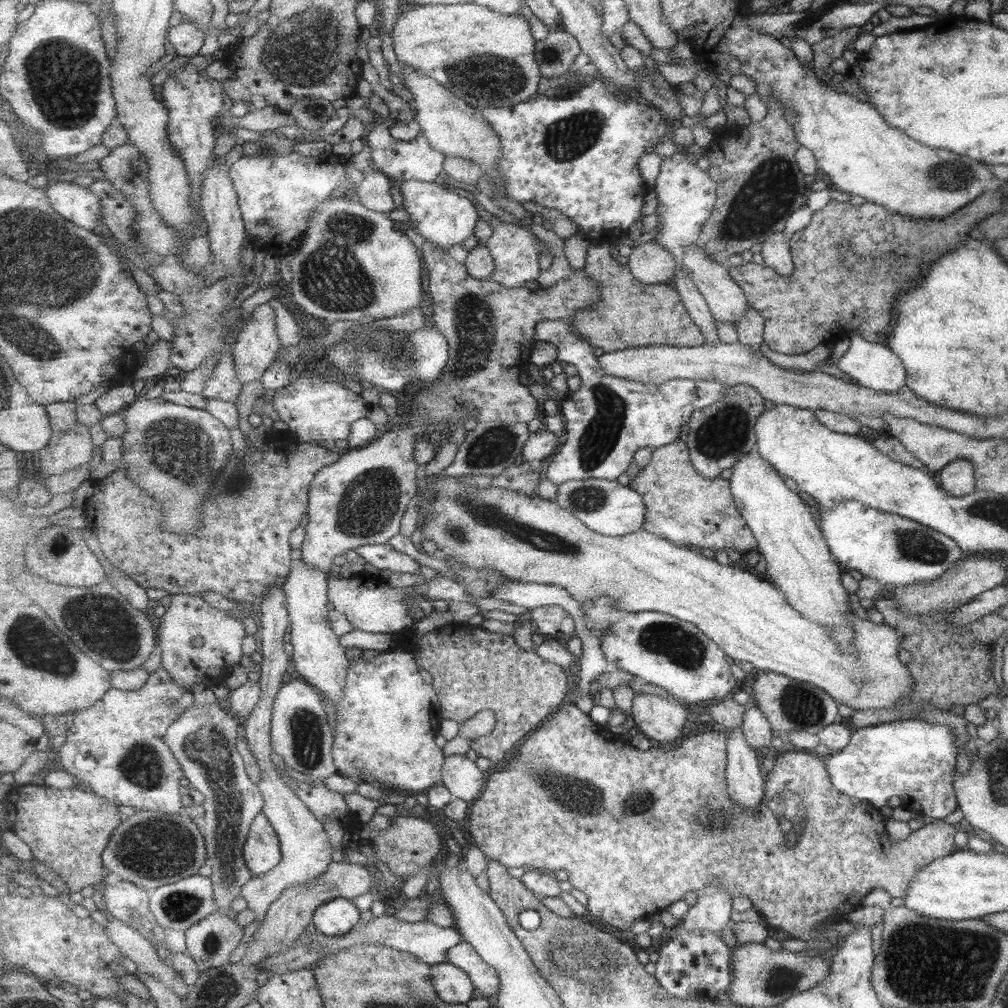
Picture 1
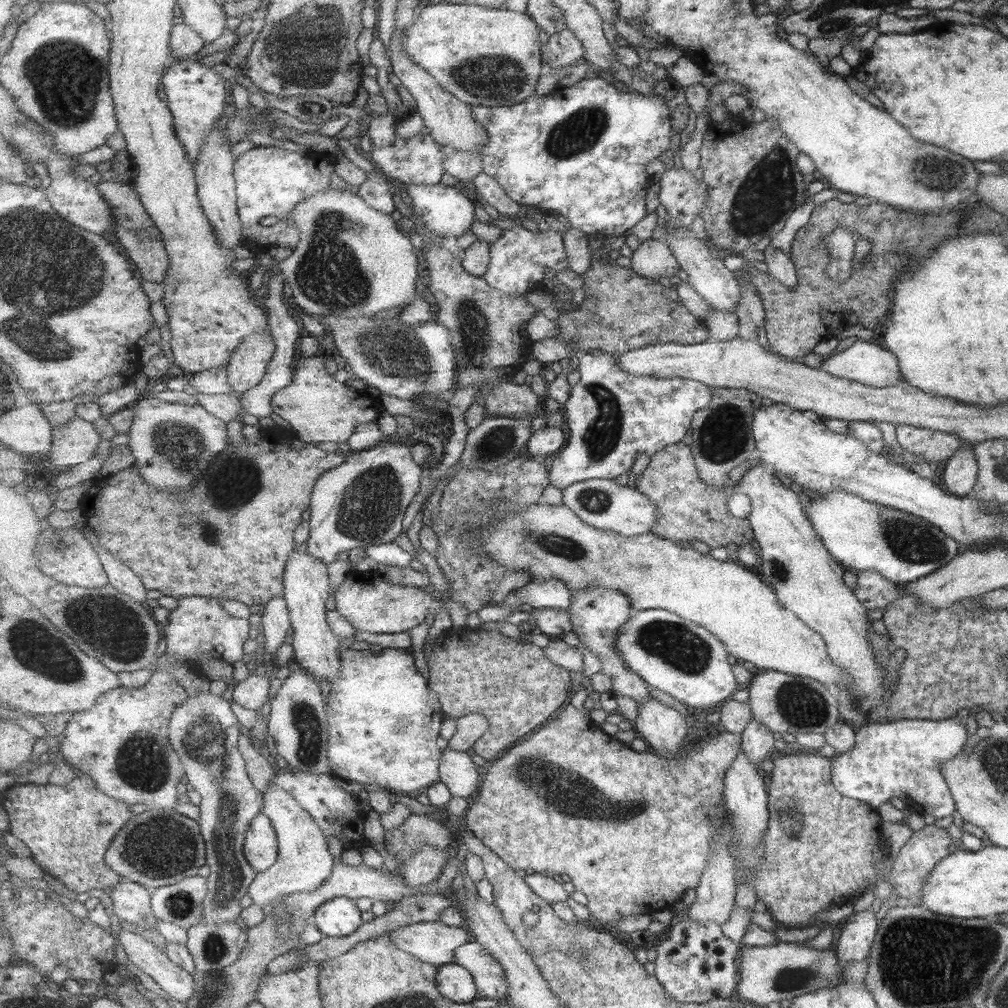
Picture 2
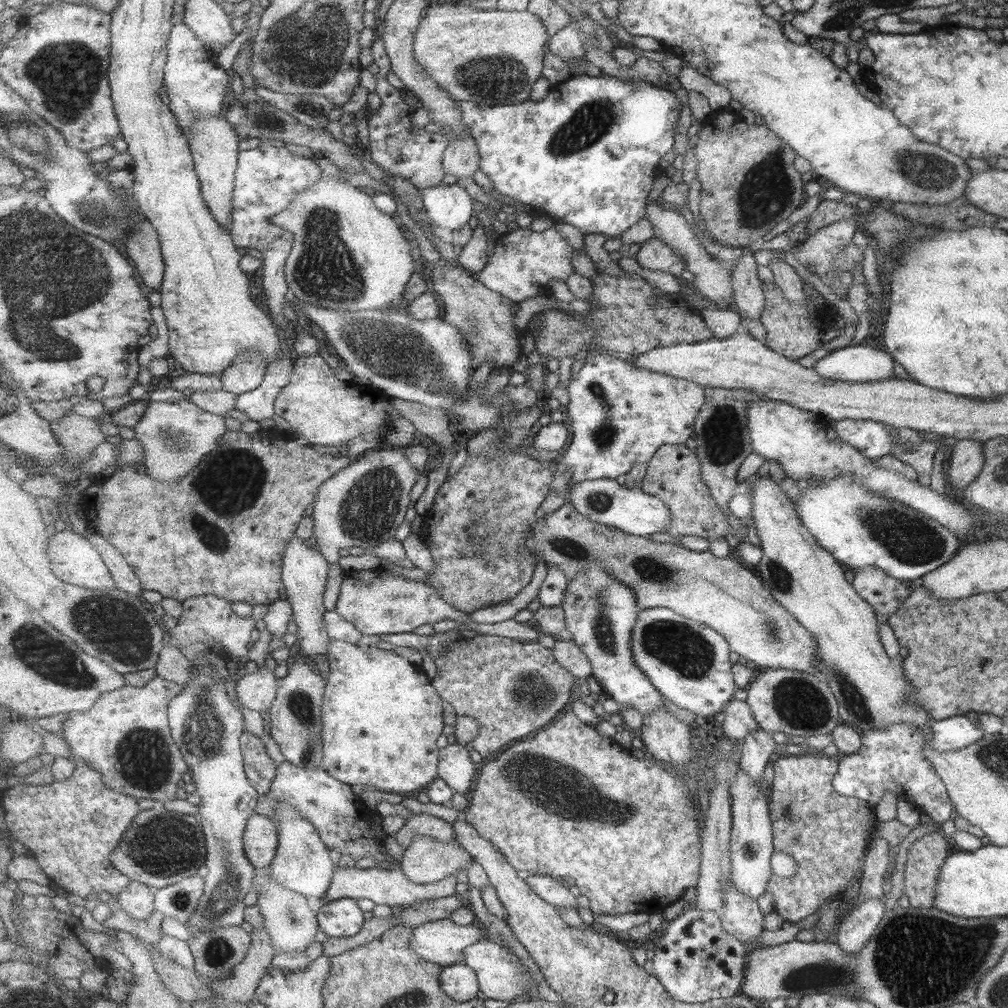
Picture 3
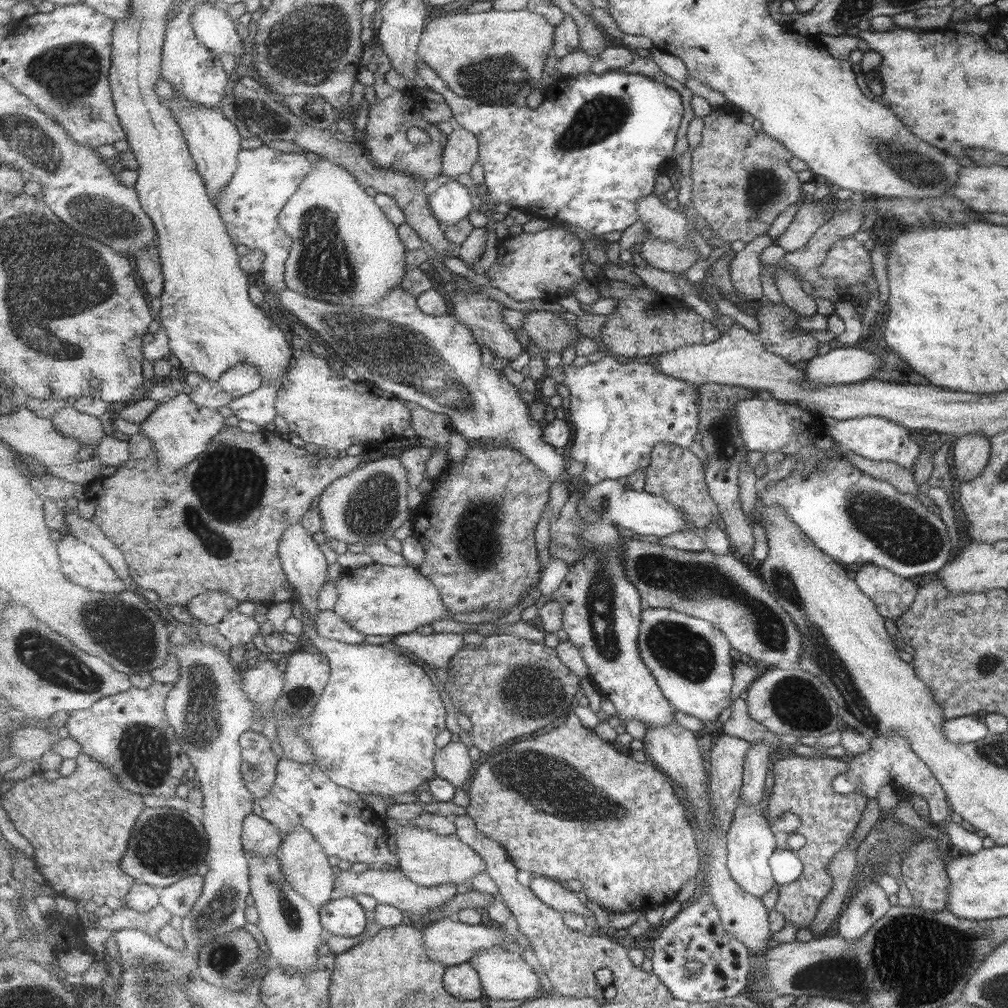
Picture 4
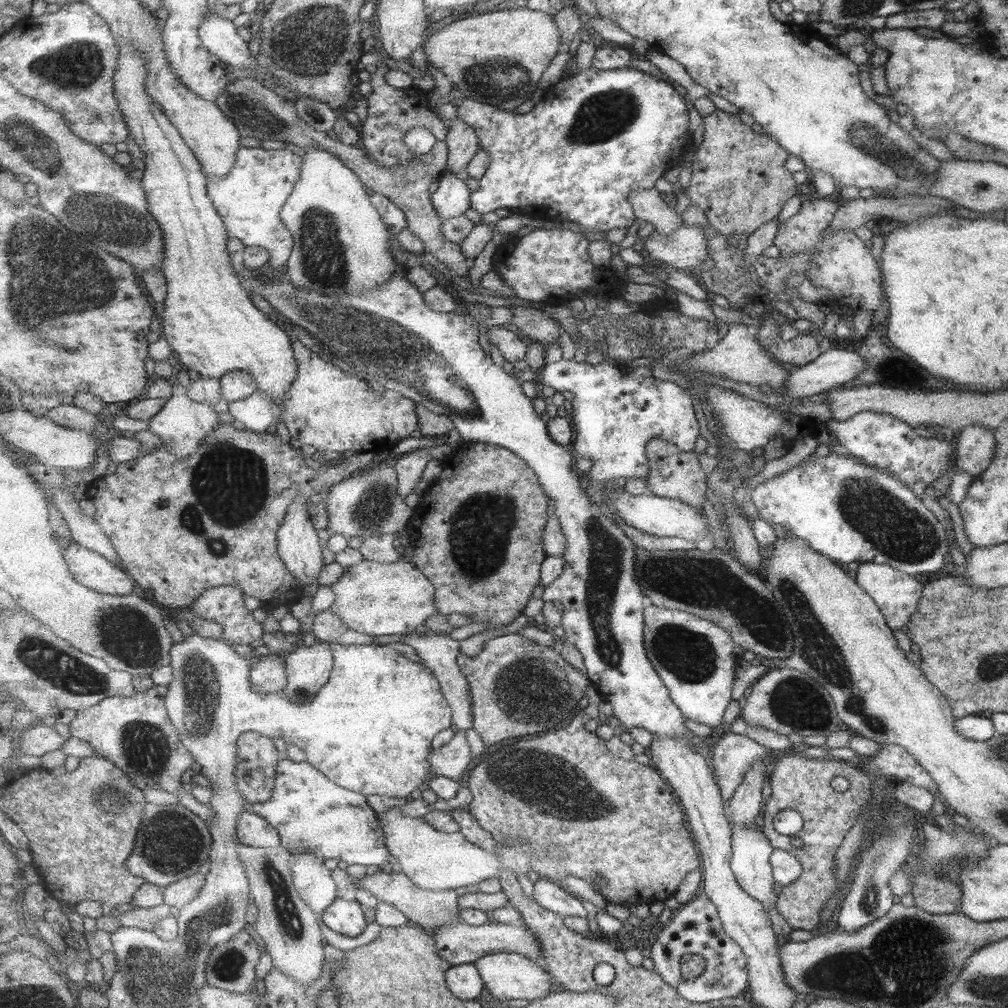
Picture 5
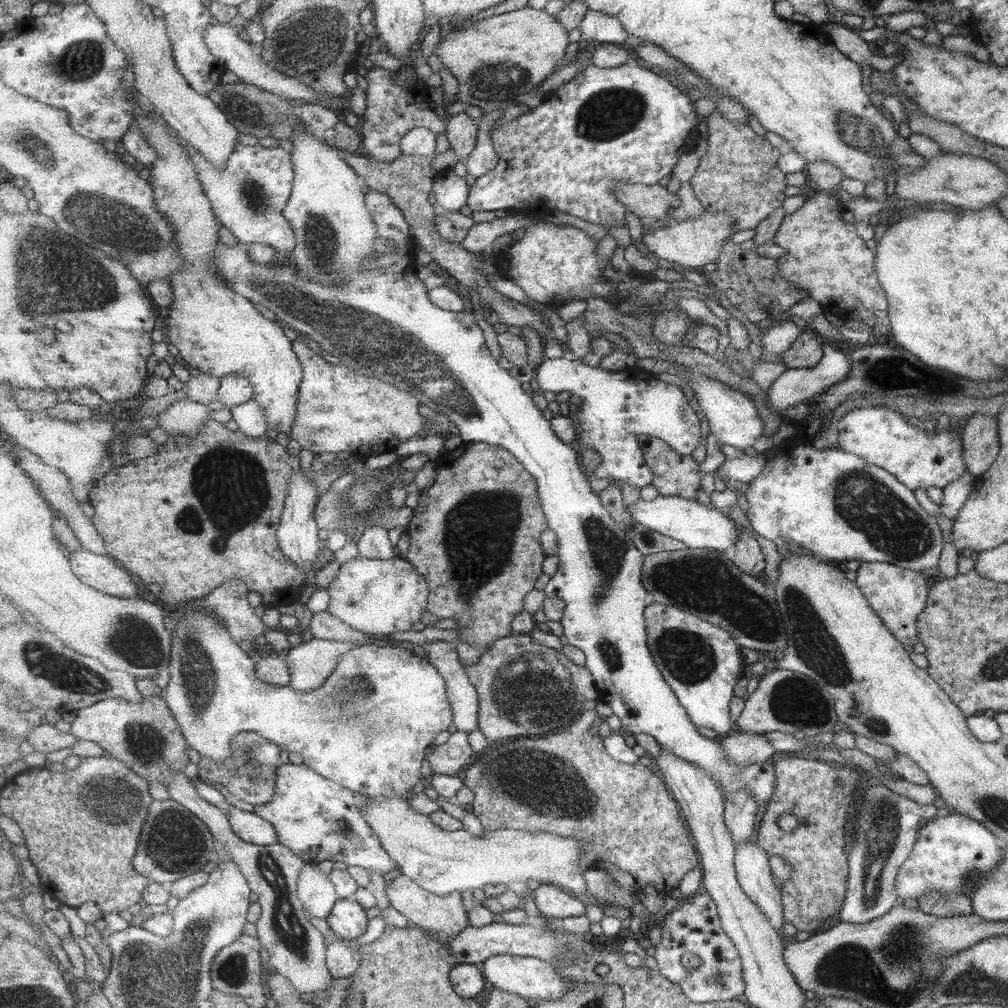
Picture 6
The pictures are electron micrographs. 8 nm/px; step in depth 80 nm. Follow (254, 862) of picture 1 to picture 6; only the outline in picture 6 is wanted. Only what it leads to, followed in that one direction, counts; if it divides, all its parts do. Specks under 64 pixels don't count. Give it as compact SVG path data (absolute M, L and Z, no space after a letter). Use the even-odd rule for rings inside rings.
M231 807L228 811L232 829L247 843L272 846L280 841L277 829L254 812Z

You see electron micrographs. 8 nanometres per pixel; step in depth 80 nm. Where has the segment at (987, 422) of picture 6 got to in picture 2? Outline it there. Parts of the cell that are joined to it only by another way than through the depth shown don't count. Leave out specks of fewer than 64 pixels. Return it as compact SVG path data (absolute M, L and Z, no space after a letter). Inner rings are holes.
M961 442L956 454L944 461L943 486L958 497L969 494L976 481L977 465L972 449L973 444Z

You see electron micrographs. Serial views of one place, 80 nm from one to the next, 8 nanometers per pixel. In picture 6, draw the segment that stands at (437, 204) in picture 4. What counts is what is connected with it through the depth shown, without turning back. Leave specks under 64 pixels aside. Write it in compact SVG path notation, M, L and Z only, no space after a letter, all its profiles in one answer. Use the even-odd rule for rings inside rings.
M447 169L437 175L433 191L437 204L449 212L459 212L463 206L468 206L471 189L465 177Z

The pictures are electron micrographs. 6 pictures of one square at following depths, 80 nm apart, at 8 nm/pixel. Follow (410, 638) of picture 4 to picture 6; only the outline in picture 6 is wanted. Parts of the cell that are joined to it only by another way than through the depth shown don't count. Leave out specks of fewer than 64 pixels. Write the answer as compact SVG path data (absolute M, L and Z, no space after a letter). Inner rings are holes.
M446 641L422 644L427 661L437 668L445 679L445 690L451 709L454 710L454 725L457 730L473 732L479 726L479 695L471 682L466 667L459 660L455 645Z

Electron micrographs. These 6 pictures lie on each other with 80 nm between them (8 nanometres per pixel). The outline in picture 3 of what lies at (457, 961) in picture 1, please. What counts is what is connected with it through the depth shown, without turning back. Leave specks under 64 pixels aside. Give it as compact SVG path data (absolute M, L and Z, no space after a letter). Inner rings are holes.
M483 938L464 950L464 963L477 973L480 990L488 999L516 1002L521 996L525 996L533 980L528 974L527 967L521 964L512 951L490 942L488 938Z

